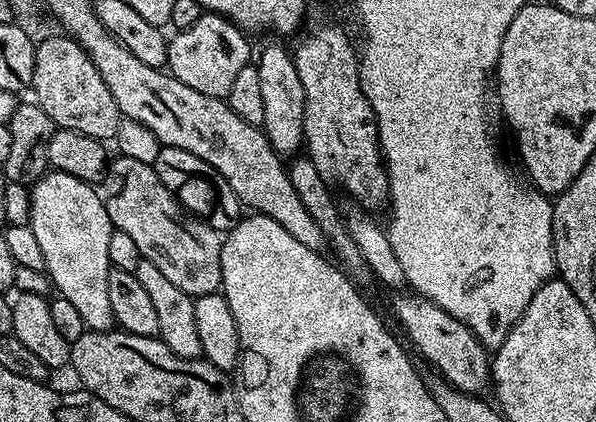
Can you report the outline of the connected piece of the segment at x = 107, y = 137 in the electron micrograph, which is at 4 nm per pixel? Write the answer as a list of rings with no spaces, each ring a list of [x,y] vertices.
[[[58,36],[47,37],[43,42],[40,40],[35,46],[30,87],[30,92],[35,93],[34,104],[49,115],[56,127],[81,131],[98,141],[110,142],[121,120],[117,102],[82,47],[72,37]]]

